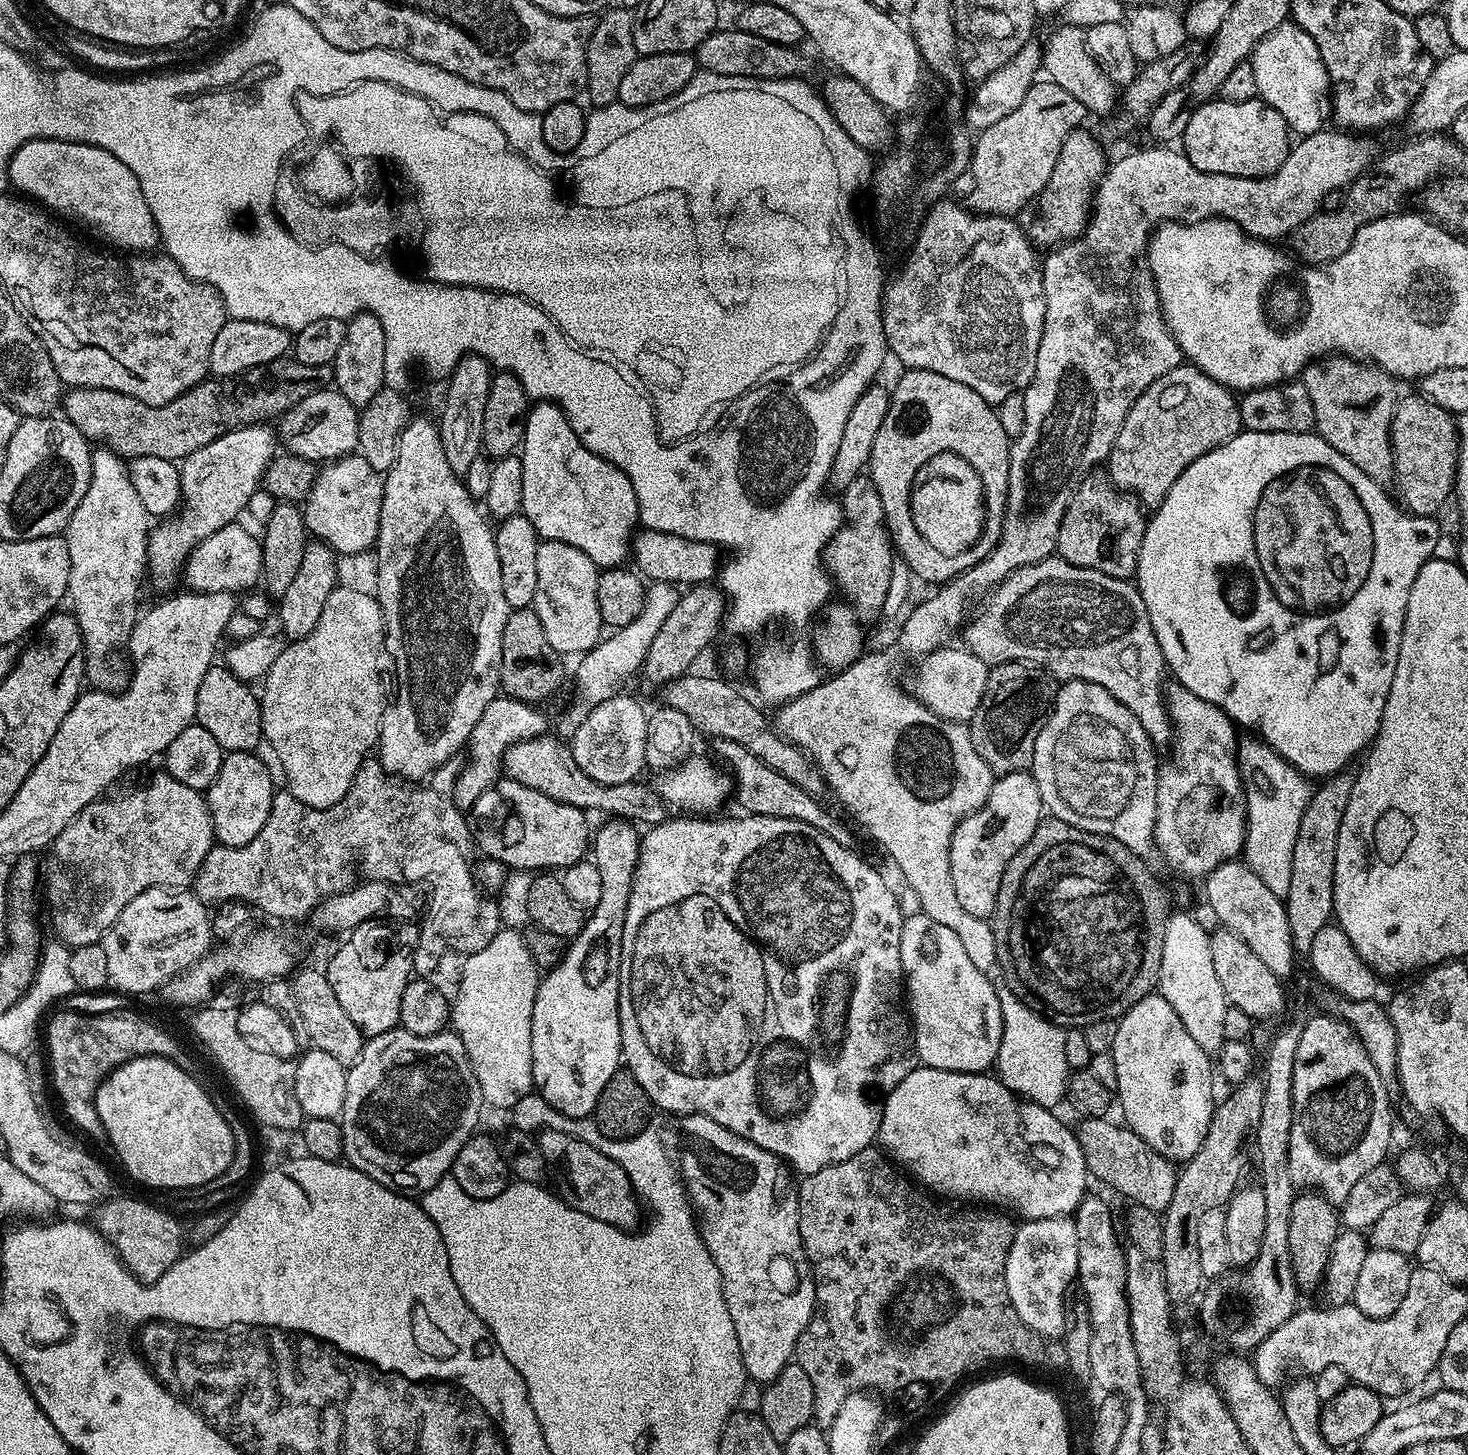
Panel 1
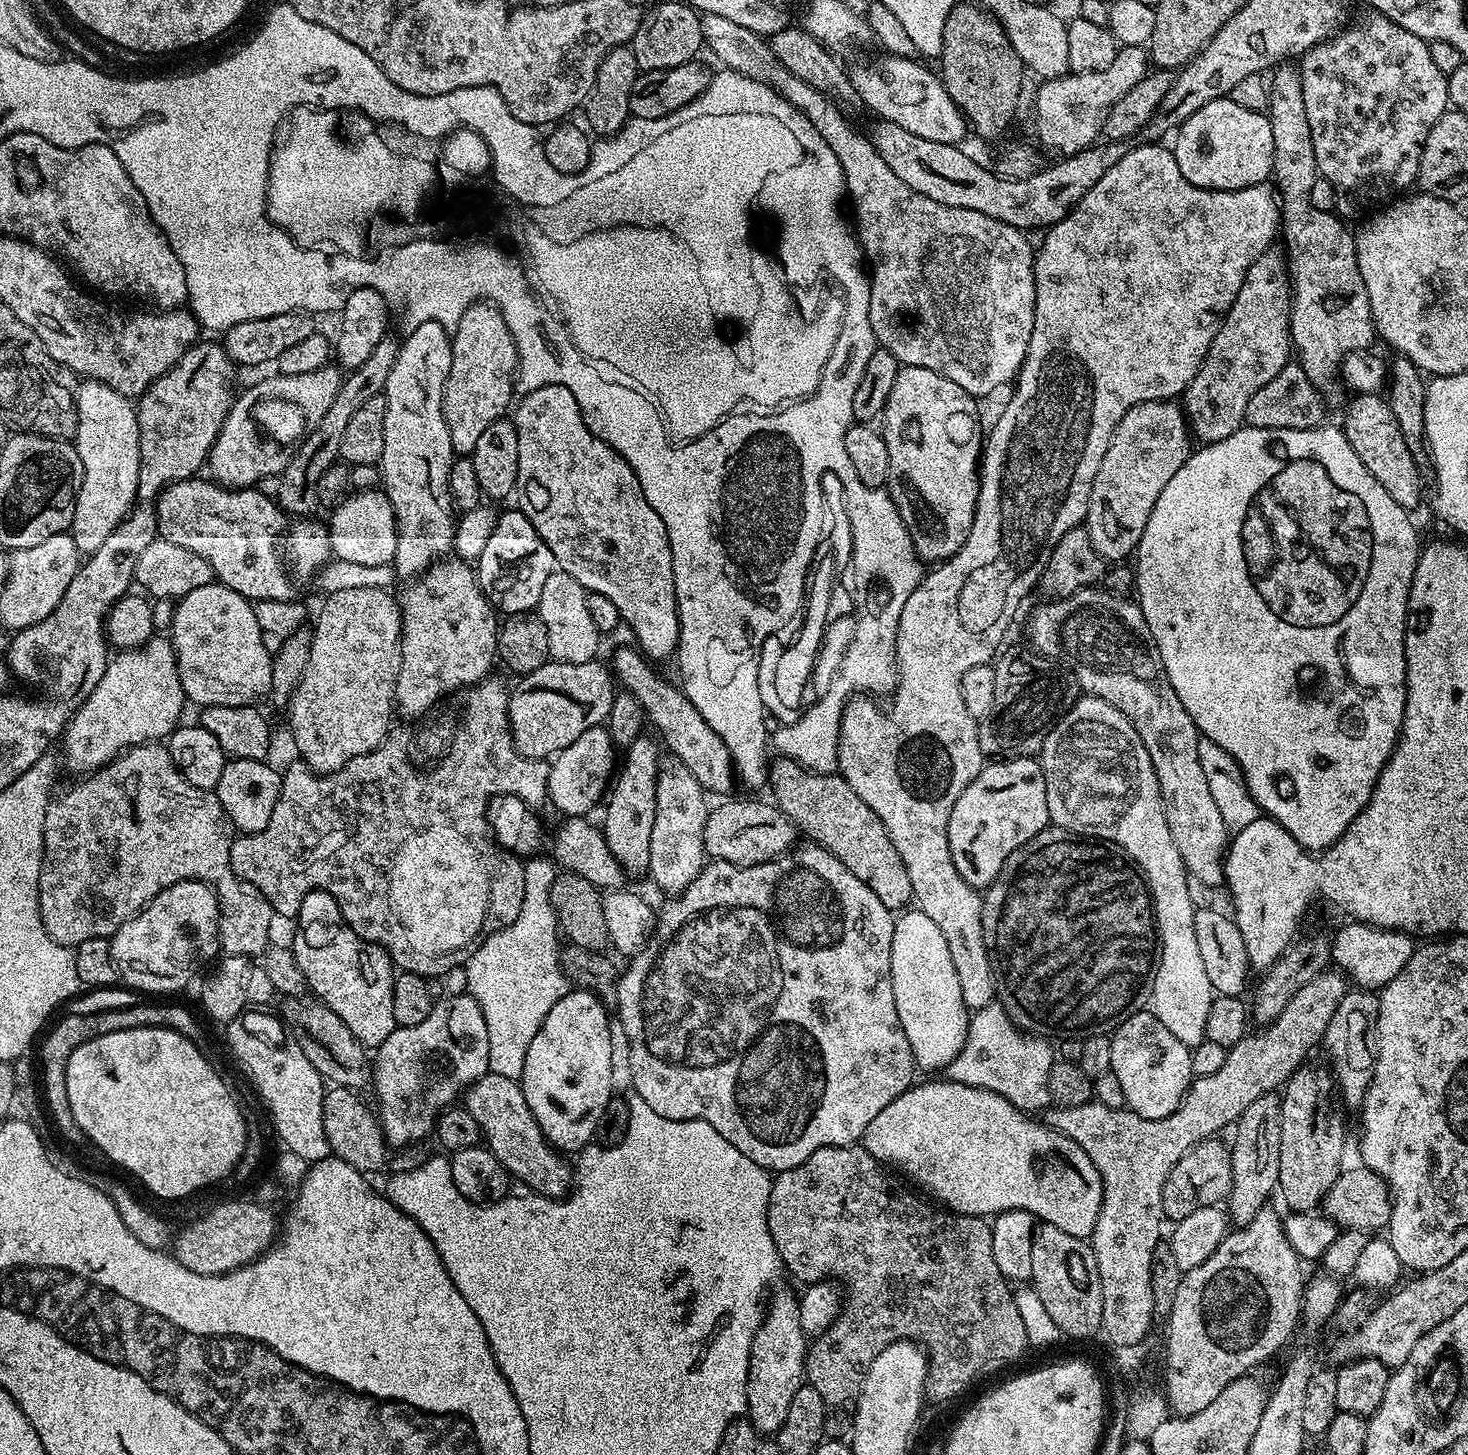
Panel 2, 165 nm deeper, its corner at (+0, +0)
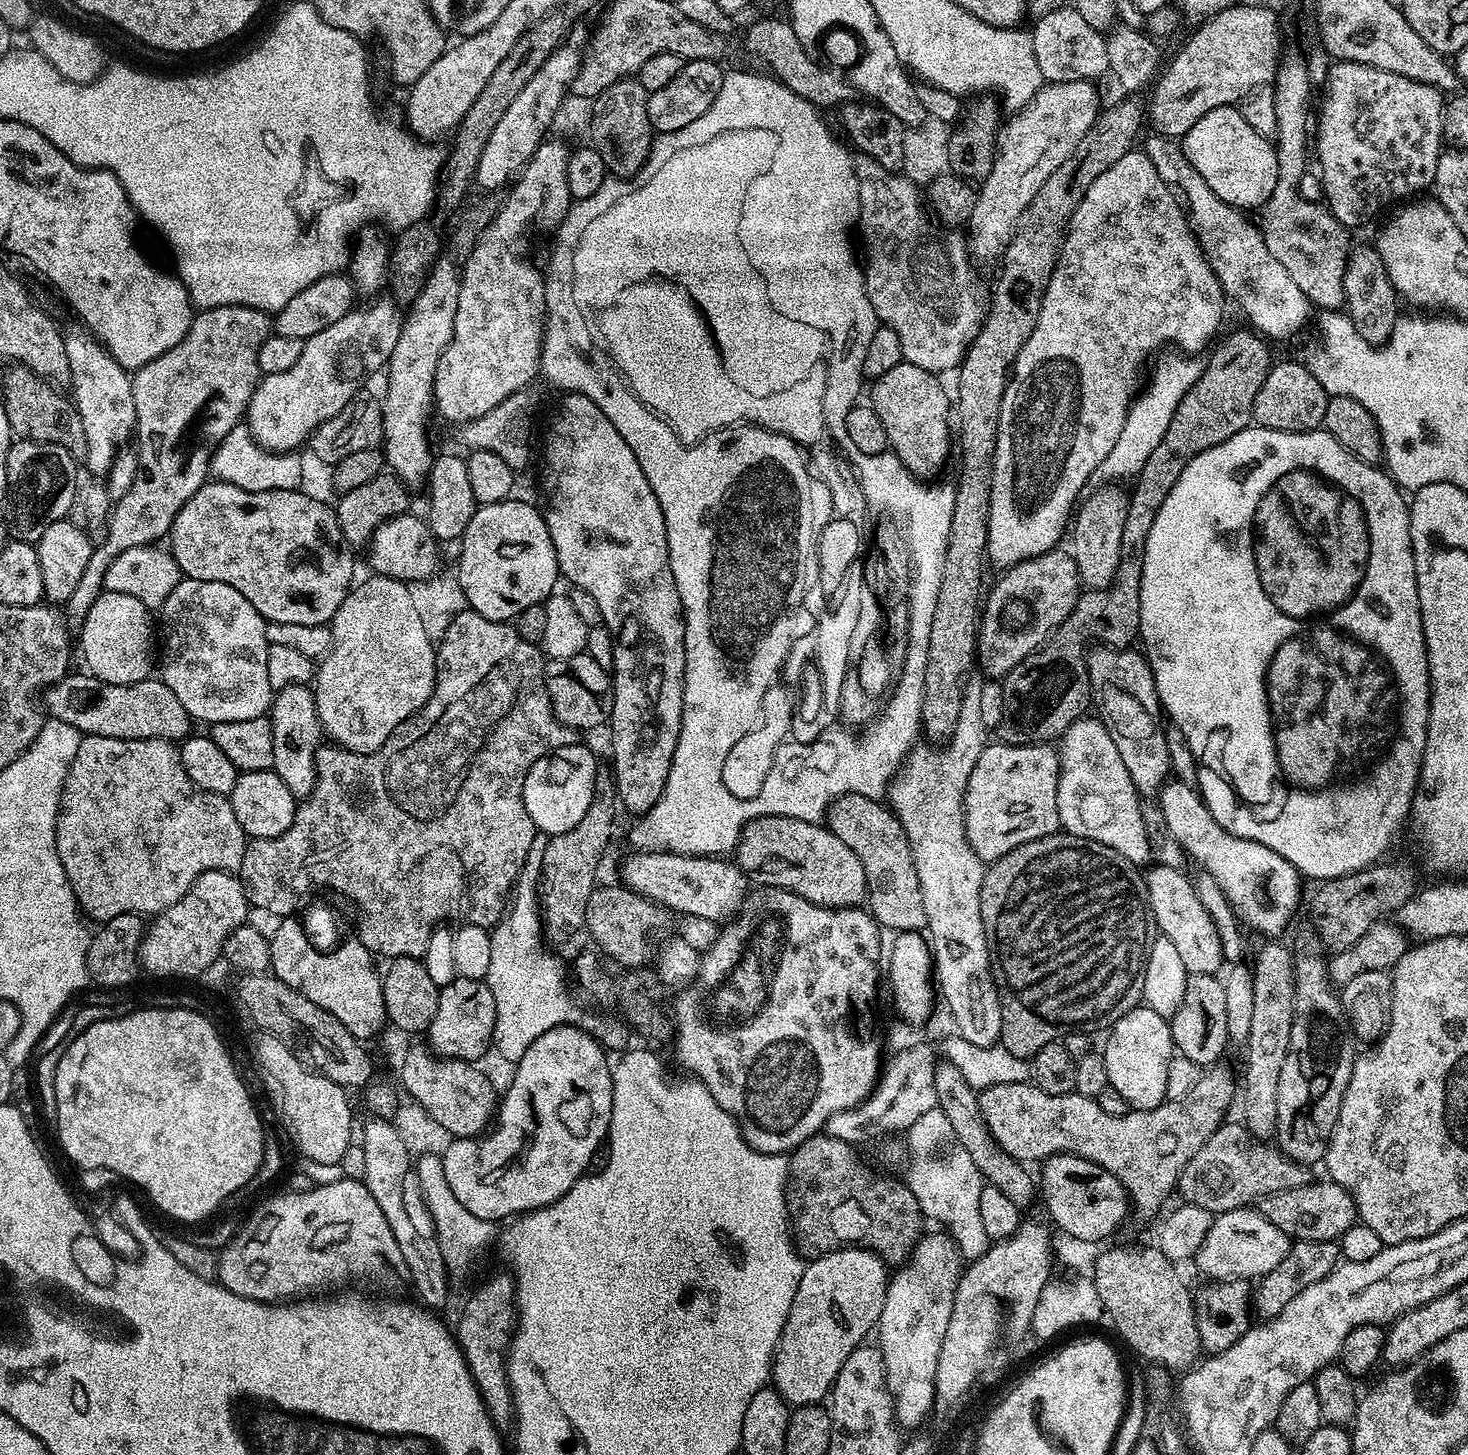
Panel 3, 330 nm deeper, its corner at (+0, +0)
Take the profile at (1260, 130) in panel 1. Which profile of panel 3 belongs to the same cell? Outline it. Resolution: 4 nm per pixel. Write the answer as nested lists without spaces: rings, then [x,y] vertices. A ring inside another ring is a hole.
[[[1229,106],[1210,110],[1210,114],[1202,114],[1194,126],[1182,137],[1182,147],[1190,166],[1202,176],[1206,186],[1218,194],[1222,202],[1241,210],[1259,210],[1274,194],[1274,186],[1278,183],[1278,158],[1273,141],[1267,136],[1257,134],[1253,128],[1246,123],[1246,118],[1242,118],[1239,107]]]

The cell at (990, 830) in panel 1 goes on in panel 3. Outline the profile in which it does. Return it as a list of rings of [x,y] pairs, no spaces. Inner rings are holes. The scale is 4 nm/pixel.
[[[989,743],[982,750],[964,795],[964,829],[974,854],[985,865],[1010,854],[1018,846],[1043,836],[1053,835],[1060,828],[1058,814],[1058,774],[1060,753],[1051,743],[1047,744],[1006,744]]]

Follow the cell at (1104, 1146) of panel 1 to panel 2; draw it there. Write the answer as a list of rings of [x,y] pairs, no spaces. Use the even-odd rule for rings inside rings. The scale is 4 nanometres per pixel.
[[[1220,1138],[1198,1142],[1170,1170],[1167,1182],[1164,1183],[1164,1215],[1175,1222],[1194,1214],[1194,1210],[1206,1206],[1220,1206],[1227,1201],[1232,1185],[1232,1153],[1229,1145]]]

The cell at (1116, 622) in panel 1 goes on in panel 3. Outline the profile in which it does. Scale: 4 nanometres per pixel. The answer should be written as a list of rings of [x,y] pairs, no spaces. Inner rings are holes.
[[[1096,646],[1087,653],[1088,681],[1092,687],[1091,703],[1097,708],[1099,719],[1103,720],[1110,738],[1114,738],[1114,746],[1118,746],[1118,754],[1122,758],[1122,766],[1130,773],[1130,782],[1134,782],[1141,797],[1152,798],[1159,793],[1172,772],[1170,750],[1166,746],[1165,725],[1162,720],[1160,696],[1156,693],[1156,683],[1152,677],[1152,668],[1147,659],[1139,651],[1121,650],[1111,646]]]

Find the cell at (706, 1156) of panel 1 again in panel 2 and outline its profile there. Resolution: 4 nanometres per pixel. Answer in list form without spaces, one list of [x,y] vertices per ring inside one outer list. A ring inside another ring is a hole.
[[[778,1292],[767,1305],[764,1320],[754,1334],[750,1350],[746,1419],[761,1434],[780,1431],[782,1422],[786,1422],[790,1402],[794,1402],[794,1394],[798,1394],[798,1390],[806,1383],[804,1357],[808,1354],[810,1340],[802,1330],[800,1301],[797,1293]]]

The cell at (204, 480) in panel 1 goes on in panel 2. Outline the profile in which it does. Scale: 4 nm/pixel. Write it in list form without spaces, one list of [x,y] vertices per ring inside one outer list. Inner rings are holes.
[[[329,366],[314,370],[314,374],[272,374],[269,380],[260,380],[241,396],[239,393],[206,461],[211,479],[225,488],[251,488],[262,478],[279,476],[300,441],[330,410],[341,383],[341,369]]]

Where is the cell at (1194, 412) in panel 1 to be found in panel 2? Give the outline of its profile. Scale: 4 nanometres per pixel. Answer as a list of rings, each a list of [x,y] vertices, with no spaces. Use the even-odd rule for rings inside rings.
[[[1175,399],[1142,402],[1122,414],[1122,422],[1118,422],[1110,446],[1106,446],[1106,458],[1094,474],[1086,517],[1088,537],[1104,561],[1124,562],[1135,553],[1158,494],[1166,490],[1170,478],[1182,470],[1193,451],[1188,417]]]

